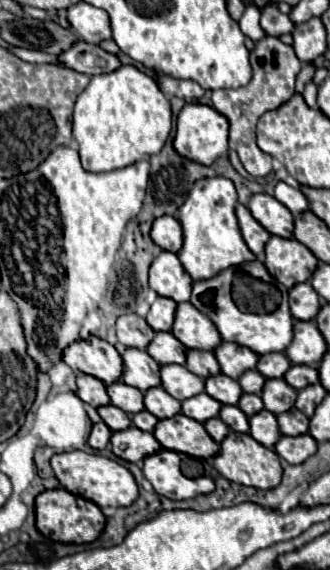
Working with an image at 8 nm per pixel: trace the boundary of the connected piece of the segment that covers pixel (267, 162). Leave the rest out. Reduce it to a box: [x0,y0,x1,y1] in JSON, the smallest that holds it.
[213,37,301,177]

